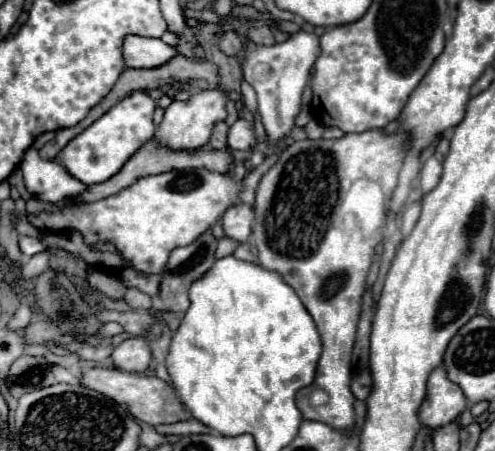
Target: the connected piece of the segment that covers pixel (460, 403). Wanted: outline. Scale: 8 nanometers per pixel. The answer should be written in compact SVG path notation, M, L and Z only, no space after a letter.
M444 365L432 369L426 385L426 397L420 405L420 423L428 427L442 427L452 423L464 409L466 397L458 385L446 377Z

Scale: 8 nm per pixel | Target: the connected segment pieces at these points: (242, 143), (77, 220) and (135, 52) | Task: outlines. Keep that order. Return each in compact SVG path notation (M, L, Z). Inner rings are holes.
M238 119L228 131L228 147L248 151L254 145L256 145L256 133L254 133L252 123L246 119Z
M206 169L170 171L160 175L142 177L130 187L102 201L50 205L32 197L26 203L28 221L36 229L52 233L70 231L70 227L82 235L88 247L96 243L112 243L118 253L140 273L162 273L170 251L182 245L190 245L206 229L210 229L222 213L238 201L242 183L234 181L230 173L210 173Z
M126 35L122 45L122 55L126 61L126 67L160 67L168 59L176 55L176 49L166 45L162 39L150 39L140 35Z

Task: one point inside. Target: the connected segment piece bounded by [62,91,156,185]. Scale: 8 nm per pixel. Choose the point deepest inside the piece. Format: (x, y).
(99, 152)

